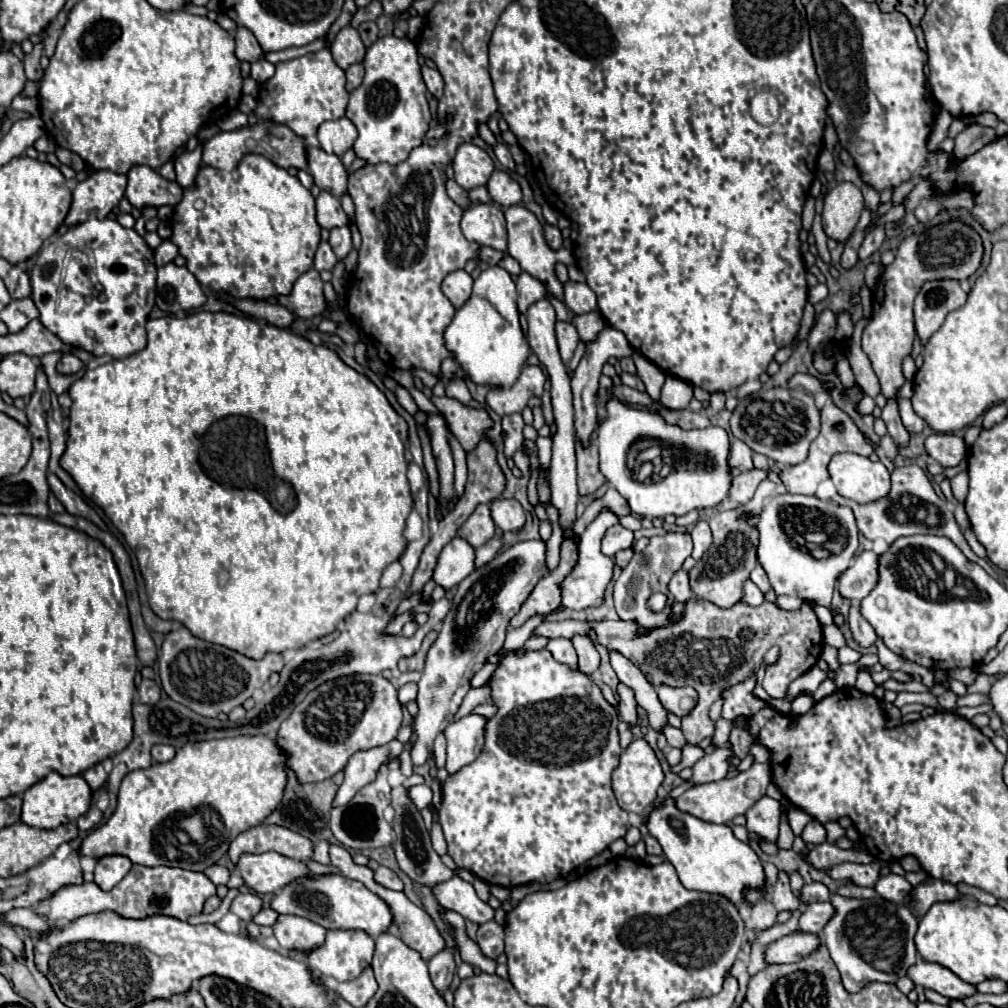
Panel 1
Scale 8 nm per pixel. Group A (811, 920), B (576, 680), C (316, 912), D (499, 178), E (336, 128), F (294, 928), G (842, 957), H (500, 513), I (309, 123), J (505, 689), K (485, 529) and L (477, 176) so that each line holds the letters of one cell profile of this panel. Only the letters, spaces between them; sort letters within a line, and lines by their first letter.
A
B J
C
D
E
F
G
H
I
K
L

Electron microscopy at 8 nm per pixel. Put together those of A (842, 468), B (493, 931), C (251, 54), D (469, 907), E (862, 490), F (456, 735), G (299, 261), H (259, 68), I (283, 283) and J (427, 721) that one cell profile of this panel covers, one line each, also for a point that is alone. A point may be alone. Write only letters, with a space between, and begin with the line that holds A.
A E
B
C
D
F
G I
H
J

